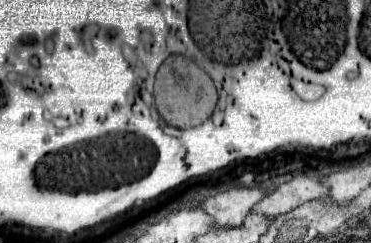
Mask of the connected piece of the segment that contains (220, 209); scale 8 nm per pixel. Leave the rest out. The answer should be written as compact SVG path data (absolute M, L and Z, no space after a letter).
M232 187L230 191L206 197L200 207L214 219L216 227L238 227L262 197L262 189Z

